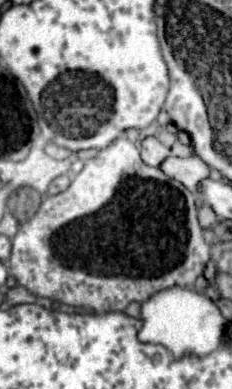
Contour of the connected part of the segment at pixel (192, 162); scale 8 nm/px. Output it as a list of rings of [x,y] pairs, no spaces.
[[[168,156],[164,164],[160,164],[160,170],[172,176],[174,180],[182,182],[188,190],[196,190],[198,182],[210,176],[210,166],[204,164],[198,156],[186,156],[186,158]]]

